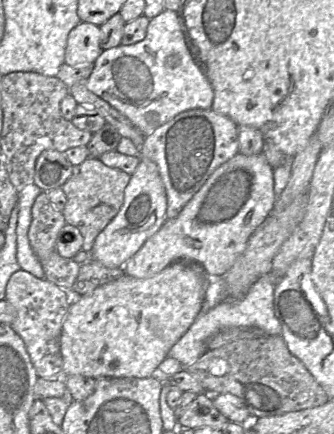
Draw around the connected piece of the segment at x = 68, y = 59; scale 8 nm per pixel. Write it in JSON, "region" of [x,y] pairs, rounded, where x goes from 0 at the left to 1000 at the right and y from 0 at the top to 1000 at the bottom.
{"region":[[[243,48],[207,81],[195,115],[195,145],[216,154],[272,147],[305,122],[299,62]]]}

